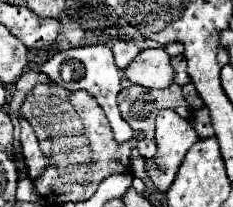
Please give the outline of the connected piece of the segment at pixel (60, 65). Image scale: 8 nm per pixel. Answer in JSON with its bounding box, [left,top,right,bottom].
[42,44,134,142]

